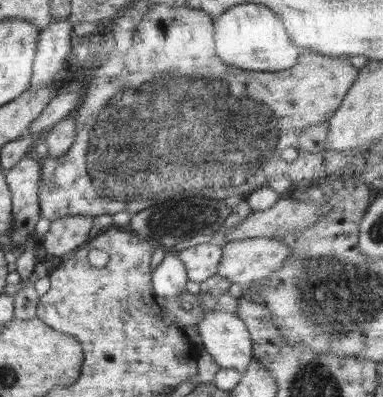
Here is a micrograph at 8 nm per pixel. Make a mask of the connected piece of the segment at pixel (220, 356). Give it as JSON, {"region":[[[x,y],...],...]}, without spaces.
{"region":[[[214,310],[208,312],[203,321],[197,325],[198,335],[203,342],[204,351],[206,351],[215,363],[221,368],[234,368],[238,372],[246,373],[246,368],[253,360],[253,344],[250,332],[246,328],[244,321],[236,317],[236,313],[229,313],[227,310]]]}

